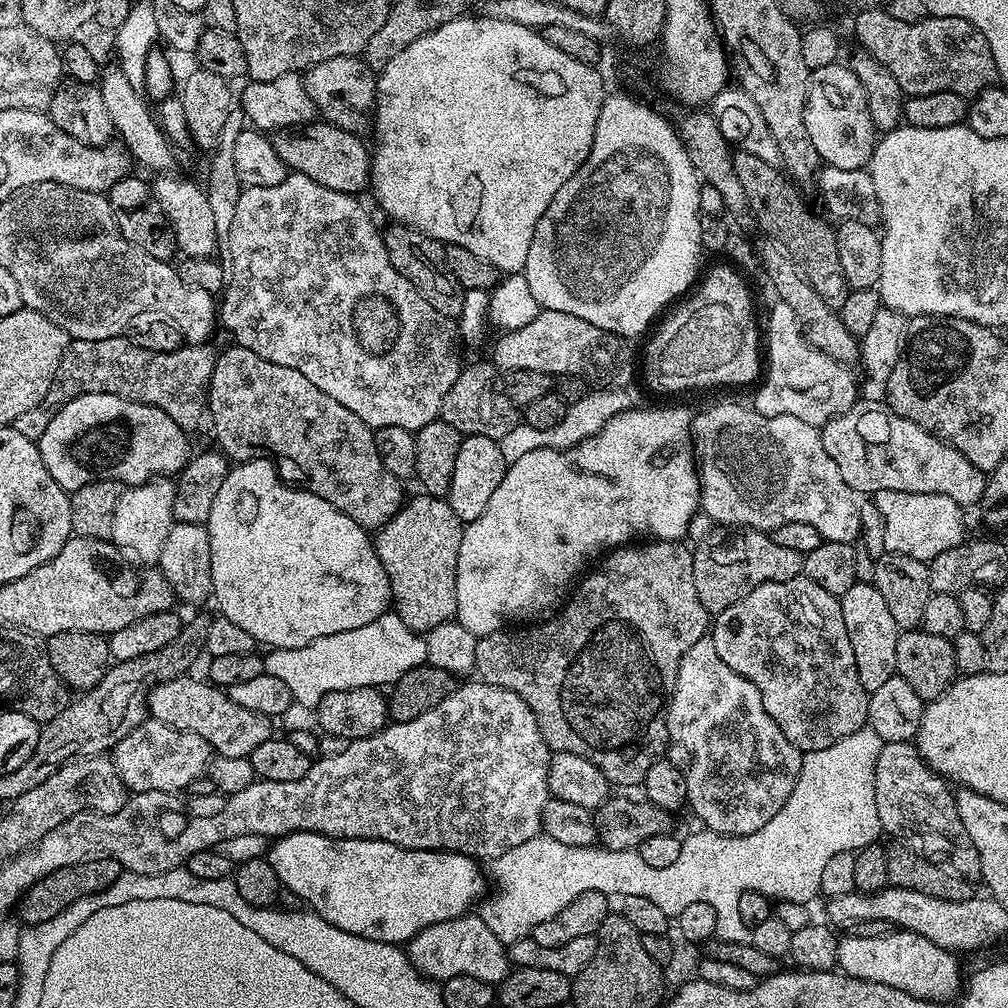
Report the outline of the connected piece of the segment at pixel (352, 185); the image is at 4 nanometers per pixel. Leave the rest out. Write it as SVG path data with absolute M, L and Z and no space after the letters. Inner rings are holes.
M323 122L305 124L299 130L281 130L271 137L274 150L278 150L278 158L282 158L289 170L314 178L314 182L318 182L318 186L326 186L326 190L353 194L360 194L363 188L365 191L372 178L370 148L360 140L363 139L355 132Z

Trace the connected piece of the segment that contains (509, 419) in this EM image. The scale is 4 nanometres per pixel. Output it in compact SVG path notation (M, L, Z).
M491 362L472 364L469 368L468 365L461 367L454 386L450 386L450 394L446 394L442 402L439 419L454 426L454 430L458 430L464 436L485 436L499 442L506 434L510 434L510 430L514 430L517 424L521 423L522 416L516 405L512 403L512 399L498 387L498 380L496 384L496 376L498 377L498 369Z

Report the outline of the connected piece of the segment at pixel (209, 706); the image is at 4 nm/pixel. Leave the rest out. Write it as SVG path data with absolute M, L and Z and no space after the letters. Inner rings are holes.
M195 675L179 676L161 684L155 684L148 694L148 715L166 726L198 734L206 738L216 756L226 758L248 757L250 753L262 746L262 742L273 739L273 721L260 712L245 710L228 697L227 691L216 687L207 679L195 680Z

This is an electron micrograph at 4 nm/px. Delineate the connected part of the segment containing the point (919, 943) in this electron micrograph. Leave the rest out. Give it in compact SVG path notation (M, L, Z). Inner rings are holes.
M893 930L884 937L858 938L849 934L838 939L836 962L839 971L866 982L882 982L894 986L894 990L906 990L914 998L923 1000L955 1001L962 992L960 964L957 953L947 952L942 946L934 946L925 936L913 932Z

